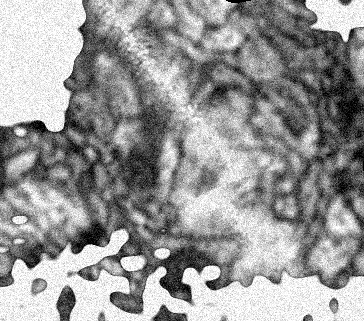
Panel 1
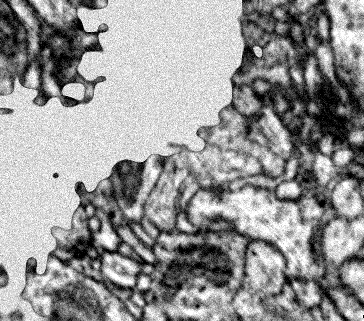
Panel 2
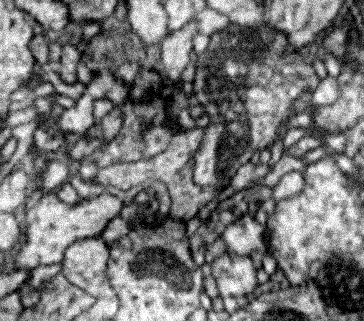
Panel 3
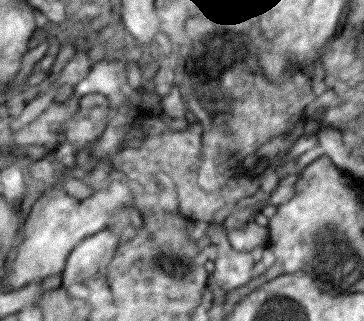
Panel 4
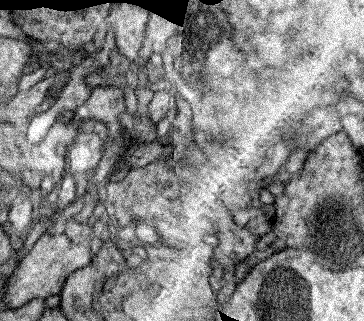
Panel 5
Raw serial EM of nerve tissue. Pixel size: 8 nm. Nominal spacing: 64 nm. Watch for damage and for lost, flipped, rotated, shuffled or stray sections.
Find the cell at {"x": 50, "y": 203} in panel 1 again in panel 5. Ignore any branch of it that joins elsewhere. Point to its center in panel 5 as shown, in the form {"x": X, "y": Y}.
{"x": 323, "y": 212}

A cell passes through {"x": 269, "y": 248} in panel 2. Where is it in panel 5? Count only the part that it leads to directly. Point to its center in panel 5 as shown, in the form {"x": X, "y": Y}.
{"x": 76, "y": 298}

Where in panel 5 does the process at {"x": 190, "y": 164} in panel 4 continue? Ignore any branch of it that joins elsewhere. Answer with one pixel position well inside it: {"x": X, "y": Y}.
{"x": 157, "y": 193}

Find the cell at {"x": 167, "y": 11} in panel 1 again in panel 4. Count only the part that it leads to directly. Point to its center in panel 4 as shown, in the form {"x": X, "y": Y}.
{"x": 195, "y": 28}

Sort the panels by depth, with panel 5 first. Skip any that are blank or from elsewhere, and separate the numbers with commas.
5, 4, 3, 2, 1

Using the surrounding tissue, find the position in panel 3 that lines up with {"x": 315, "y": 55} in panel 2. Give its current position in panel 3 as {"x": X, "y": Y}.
{"x": 54, "y": 66}

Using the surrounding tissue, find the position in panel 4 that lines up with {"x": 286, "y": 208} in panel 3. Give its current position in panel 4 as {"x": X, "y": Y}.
{"x": 285, "y": 209}

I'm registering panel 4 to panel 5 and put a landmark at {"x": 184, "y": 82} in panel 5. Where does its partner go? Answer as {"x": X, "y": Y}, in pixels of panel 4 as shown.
{"x": 197, "y": 100}

